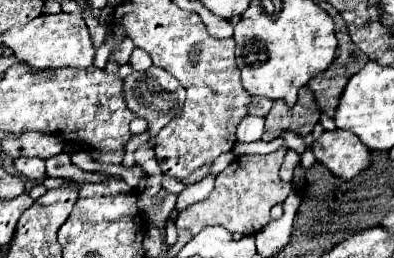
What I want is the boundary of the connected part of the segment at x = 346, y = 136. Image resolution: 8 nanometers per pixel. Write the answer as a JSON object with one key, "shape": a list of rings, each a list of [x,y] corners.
{"shape":[[[325,130],[311,144],[311,150],[321,164],[345,180],[351,180],[369,166],[369,148],[363,148],[361,140],[347,130]]]}

